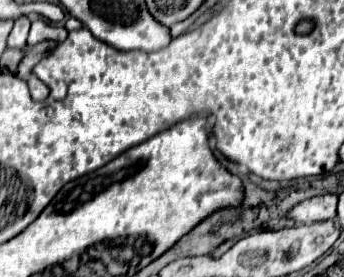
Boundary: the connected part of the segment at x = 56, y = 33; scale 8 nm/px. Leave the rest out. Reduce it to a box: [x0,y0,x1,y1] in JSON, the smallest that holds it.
[27,21,67,43]

